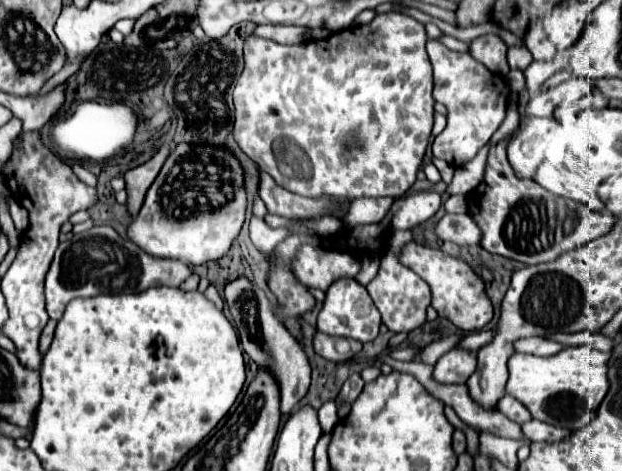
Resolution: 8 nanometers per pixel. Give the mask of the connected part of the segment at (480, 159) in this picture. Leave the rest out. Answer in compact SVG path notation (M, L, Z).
M489 142L475 155L473 161L461 165L457 171L455 171L455 177L451 181L451 185L447 185L447 193L449 195L457 195L457 193L471 193L483 179L483 173L485 173L485 163L487 163L487 151L489 151Z

